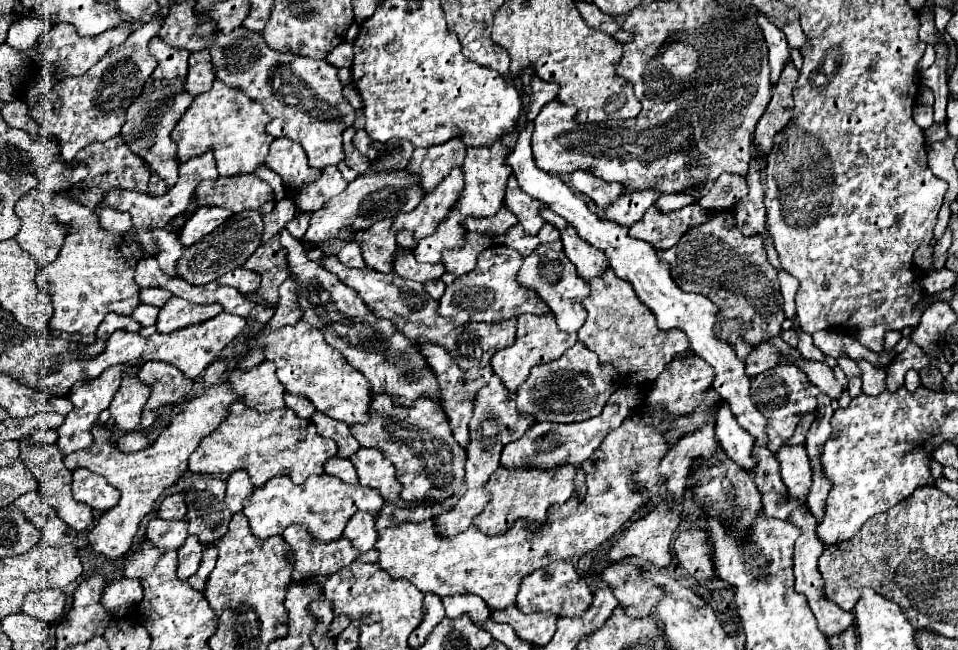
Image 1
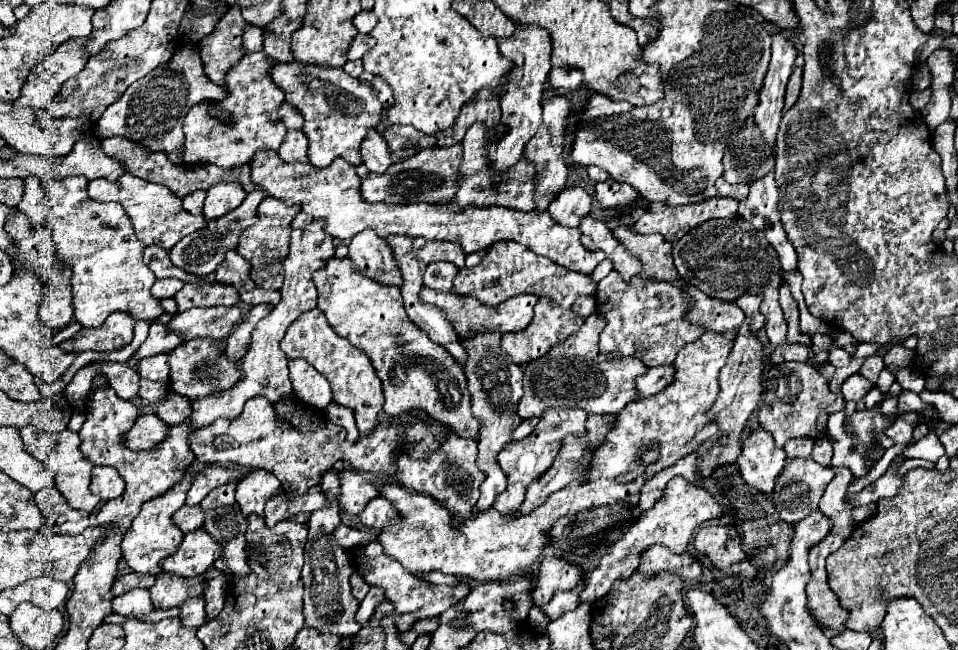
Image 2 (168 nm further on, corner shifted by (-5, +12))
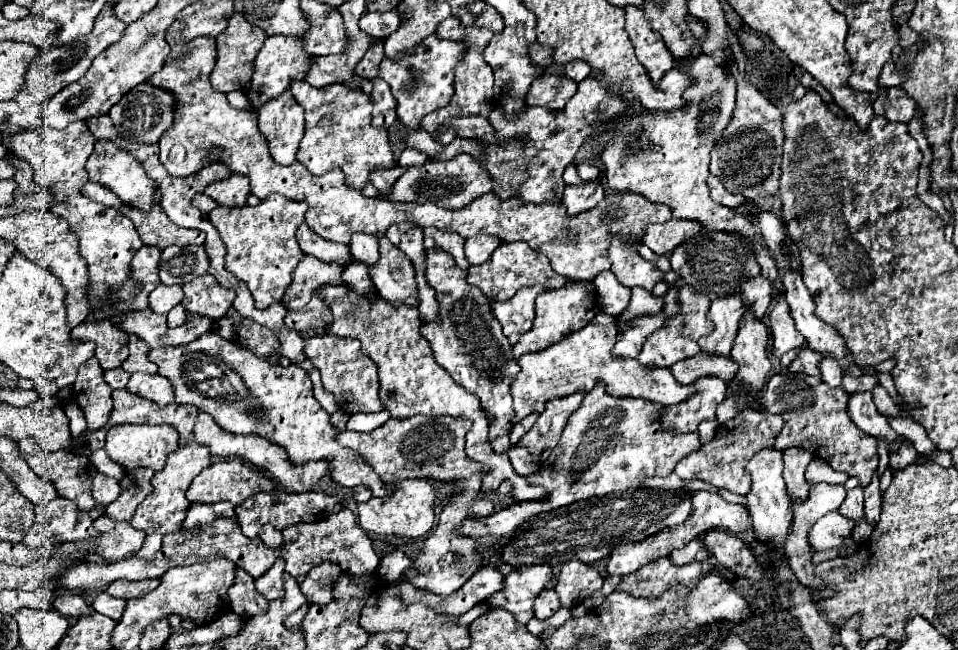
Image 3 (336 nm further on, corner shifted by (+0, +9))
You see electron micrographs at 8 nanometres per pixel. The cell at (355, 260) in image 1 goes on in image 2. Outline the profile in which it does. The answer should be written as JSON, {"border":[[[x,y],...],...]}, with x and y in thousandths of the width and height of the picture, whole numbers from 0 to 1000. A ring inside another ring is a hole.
{"border":[[[381,354],[366,369],[364,397],[379,422],[394,434],[404,440],[421,437],[416,409],[412,409],[412,394],[408,391],[408,378],[404,378],[404,369],[394,363],[391,354]]]}

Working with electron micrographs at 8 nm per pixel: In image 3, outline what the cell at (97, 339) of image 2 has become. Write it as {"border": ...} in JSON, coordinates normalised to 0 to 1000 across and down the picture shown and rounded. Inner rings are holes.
{"border":[[[92,494],[81,500],[73,511],[73,518],[79,525],[98,525],[100,528],[100,552],[106,568],[125,565],[134,549],[134,515],[127,506],[121,506],[115,494]]]}

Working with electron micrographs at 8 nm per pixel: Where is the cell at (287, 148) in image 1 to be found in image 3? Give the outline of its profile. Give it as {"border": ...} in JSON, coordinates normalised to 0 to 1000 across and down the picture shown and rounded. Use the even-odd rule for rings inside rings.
{"border":[[[303,137],[273,162],[269,171],[269,198],[280,214],[288,251],[309,251],[309,232],[317,205],[317,168],[307,155]]]}

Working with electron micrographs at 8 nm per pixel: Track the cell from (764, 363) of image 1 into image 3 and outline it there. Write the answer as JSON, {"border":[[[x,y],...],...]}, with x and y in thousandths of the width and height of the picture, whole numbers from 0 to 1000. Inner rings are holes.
{"border":[[[841,534],[827,555],[827,574],[841,574],[841,577],[854,577],[856,580],[856,571],[854,571],[854,555],[856,552],[858,552],[858,543]]]}

